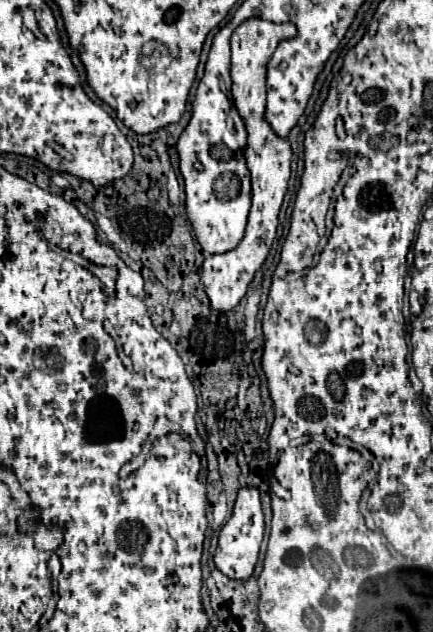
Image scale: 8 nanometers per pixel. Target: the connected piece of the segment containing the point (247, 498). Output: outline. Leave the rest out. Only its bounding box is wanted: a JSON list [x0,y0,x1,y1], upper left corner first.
[213,488,265,580]

